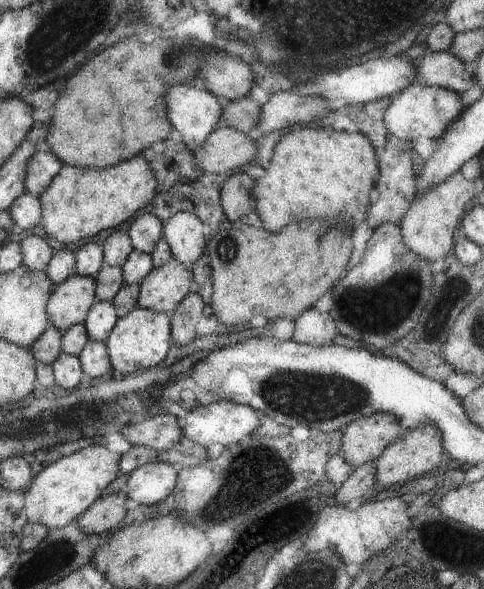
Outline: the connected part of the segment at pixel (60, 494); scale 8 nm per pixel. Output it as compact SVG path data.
M103 443L90 444L58 458L32 478L26 486L27 492L23 500L23 516L27 516L27 520L22 525L19 550L35 548L47 536L48 529L65 526L87 510L103 494L103 488L119 474L119 458L119 452L110 452Z

